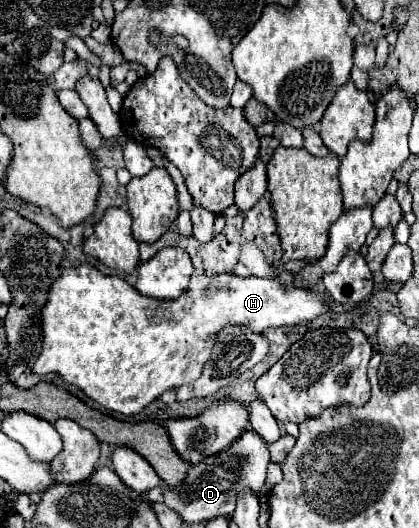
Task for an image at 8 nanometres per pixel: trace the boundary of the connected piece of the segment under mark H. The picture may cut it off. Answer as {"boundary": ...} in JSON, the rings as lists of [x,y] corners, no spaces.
{"boundary":[[[82,264],[78,268],[64,268],[48,292],[48,302],[42,310],[44,346],[34,364],[34,372],[54,372],[62,376],[64,382],[78,386],[88,398],[108,410],[120,414],[138,414],[162,392],[190,384],[202,374],[216,344],[216,334],[224,326],[246,326],[252,332],[262,334],[266,328],[300,324],[314,320],[324,312],[328,312],[328,306],[318,292],[296,290],[296,286],[286,290],[278,278],[242,278],[236,274],[208,276],[204,272],[194,272],[188,290],[180,298],[156,300],[140,296],[126,280],[118,276],[106,276],[94,266]]]}

